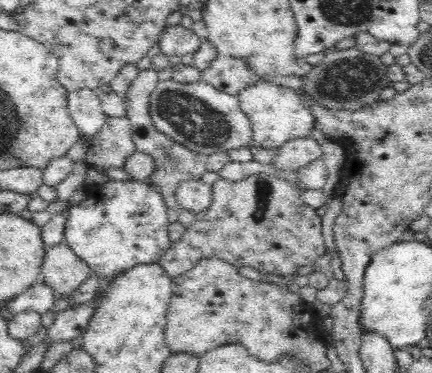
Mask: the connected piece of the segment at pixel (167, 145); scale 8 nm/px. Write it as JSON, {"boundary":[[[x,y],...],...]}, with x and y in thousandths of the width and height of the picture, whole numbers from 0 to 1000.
{"boundary":[[[345,180],[319,196],[317,212],[303,223],[294,255],[289,255],[292,311],[303,327],[303,362],[315,389],[315,405],[326,413],[340,413],[359,429],[361,448],[354,464],[333,483],[333,488],[352,501],[363,517],[375,523],[387,558],[389,590],[394,598],[410,592],[424,558],[407,536],[410,496],[428,483],[465,483],[470,466],[481,458],[477,445],[477,421],[468,413],[449,410],[438,397],[421,391],[417,383],[400,378],[391,365],[363,349],[354,322],[350,322],[350,300],[345,300],[345,271],[350,249],[359,244],[368,212],[363,190]]]}

